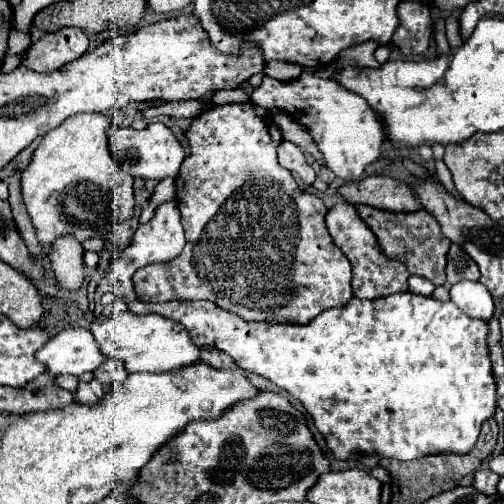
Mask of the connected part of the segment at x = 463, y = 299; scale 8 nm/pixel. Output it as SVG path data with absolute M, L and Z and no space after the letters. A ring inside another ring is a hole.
M461 281L451 287L451 301L469 317L475 319L491 319L493 315L493 299L483 283Z

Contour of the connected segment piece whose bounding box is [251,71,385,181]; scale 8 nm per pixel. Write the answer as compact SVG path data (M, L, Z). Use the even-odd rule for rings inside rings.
M303 71L297 79L283 83L265 75L263 83L253 89L251 99L267 109L277 107L305 125L323 151L327 167L343 181L359 181L365 167L379 157L379 149L385 141L381 119L365 105L363 97L341 89L333 79L319 79L313 71Z

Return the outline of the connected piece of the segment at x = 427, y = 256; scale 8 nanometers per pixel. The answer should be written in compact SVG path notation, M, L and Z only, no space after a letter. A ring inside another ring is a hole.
M357 205L357 211L361 219L369 225L369 229L377 235L385 255L403 261L411 275L425 277L433 285L445 285L445 255L451 241L441 233L441 225L431 213L425 213L425 209L413 213L393 213L369 205Z

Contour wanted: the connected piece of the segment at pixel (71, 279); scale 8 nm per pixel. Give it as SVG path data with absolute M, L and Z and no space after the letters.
M61 237L55 241L53 253L49 255L49 263L53 267L59 287L63 289L75 291L87 277L83 265L83 247L71 237Z

